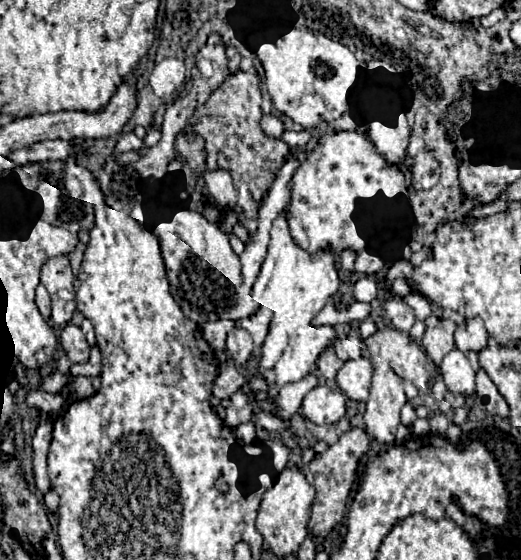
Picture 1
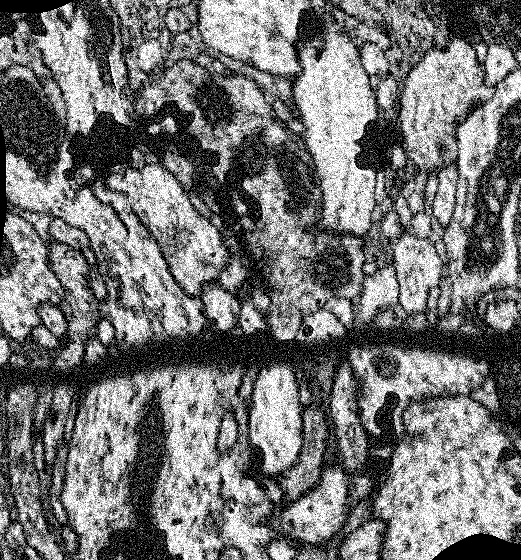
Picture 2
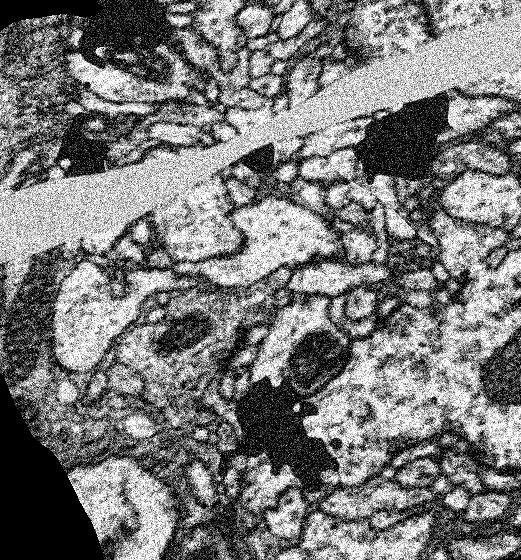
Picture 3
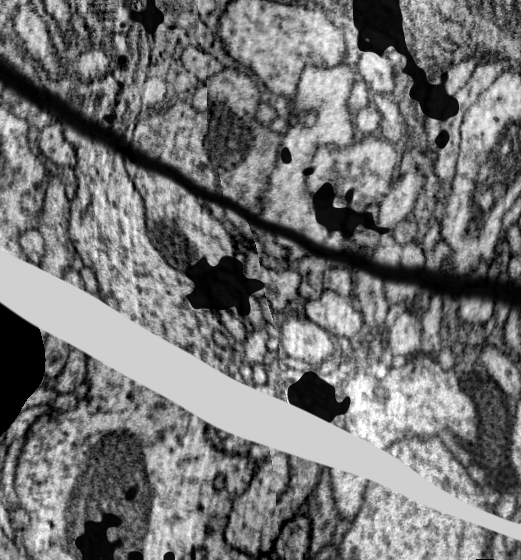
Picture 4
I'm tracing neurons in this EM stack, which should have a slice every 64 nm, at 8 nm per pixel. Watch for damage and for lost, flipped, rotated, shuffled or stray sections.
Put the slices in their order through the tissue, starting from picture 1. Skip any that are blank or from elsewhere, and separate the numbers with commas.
1, 3, 4, 2

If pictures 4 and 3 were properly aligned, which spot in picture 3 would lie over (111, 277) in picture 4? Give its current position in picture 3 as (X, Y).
(380, 435)

